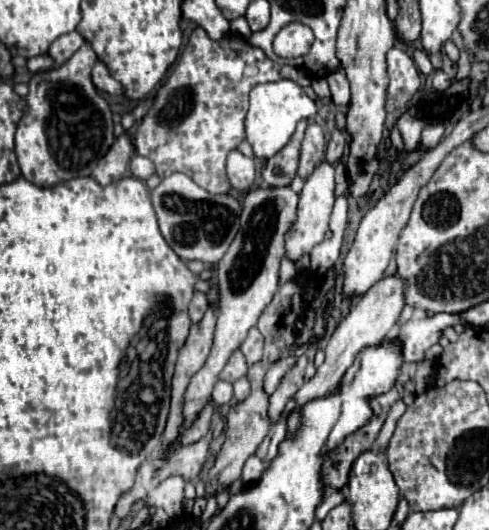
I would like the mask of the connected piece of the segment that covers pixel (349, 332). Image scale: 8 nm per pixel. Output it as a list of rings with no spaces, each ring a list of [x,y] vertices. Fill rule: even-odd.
[[[394,275],[394,277],[384,277],[382,281],[378,281],[378,285],[374,285],[364,297],[360,297],[358,303],[354,303],[350,307],[350,313],[342,319],[342,323],[338,325],[338,329],[334,331],[334,335],[330,337],[330,341],[324,349],[326,361],[316,369],[316,375],[310,381],[306,381],[306,385],[302,385],[302,389],[298,389],[298,393],[294,395],[296,407],[288,415],[288,431],[286,431],[288,439],[292,439],[302,425],[302,407],[308,401],[330,397],[330,395],[338,393],[340,385],[342,385],[342,379],[344,379],[344,373],[352,367],[356,355],[364,347],[378,347],[378,345],[394,340],[398,329],[400,329],[398,321],[404,303],[406,301],[404,301],[402,279]]]

